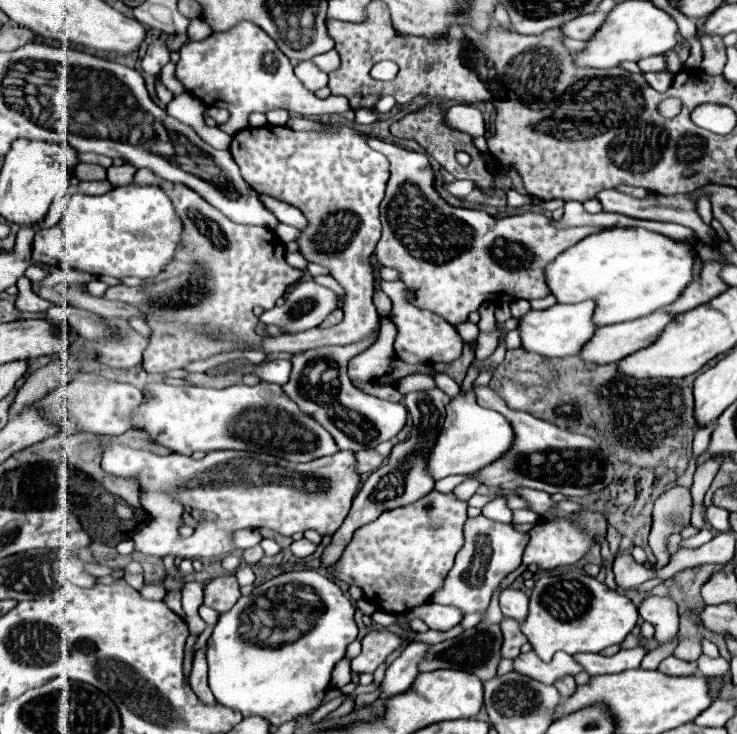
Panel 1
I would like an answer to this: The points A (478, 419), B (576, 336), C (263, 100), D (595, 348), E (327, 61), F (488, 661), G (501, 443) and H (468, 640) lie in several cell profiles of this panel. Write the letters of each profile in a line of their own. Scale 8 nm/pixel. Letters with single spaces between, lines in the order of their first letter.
A G
B
C
D
E
F H

